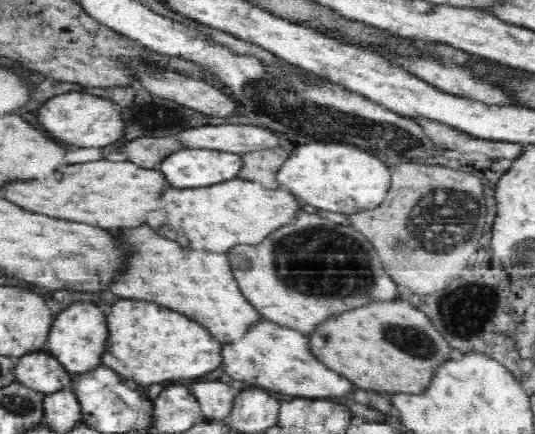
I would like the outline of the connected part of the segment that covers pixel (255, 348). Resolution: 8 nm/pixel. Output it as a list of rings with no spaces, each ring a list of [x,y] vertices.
[[[270,321],[251,328],[242,339],[223,348],[221,372],[229,372],[235,380],[249,382],[259,388],[297,394],[289,396],[294,398],[343,398],[357,392],[354,382],[331,370],[314,355],[309,336]]]

